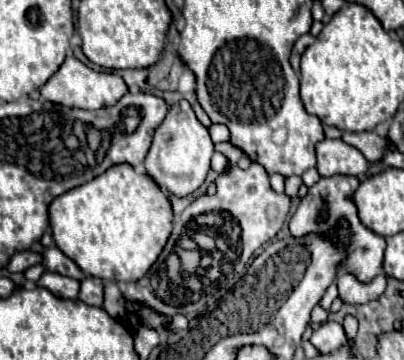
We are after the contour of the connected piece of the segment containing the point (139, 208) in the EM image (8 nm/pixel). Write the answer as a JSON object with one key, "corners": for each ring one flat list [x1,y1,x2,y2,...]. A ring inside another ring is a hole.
{"corners":[[123,163,105,171,105,175,99,175,97,179,59,195,49,205,49,225,55,245,61,249,61,253,69,255,69,259,73,259,77,267,85,271,85,275,113,283,129,283,141,279,161,255,171,235,173,211,167,195,149,175,135,173,133,167]]}

